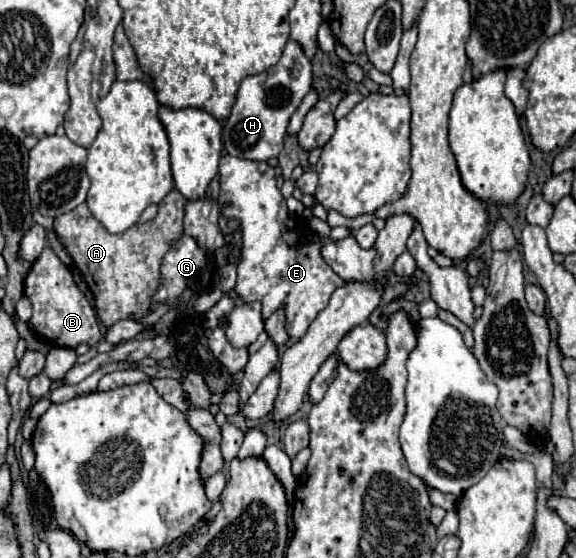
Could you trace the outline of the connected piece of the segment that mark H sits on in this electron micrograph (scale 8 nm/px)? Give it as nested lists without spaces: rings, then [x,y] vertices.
[[[288,39],[284,53],[276,65],[272,65],[264,73],[246,77],[242,81],[240,95],[236,95],[230,119],[224,121],[222,141],[226,151],[232,157],[250,161],[266,161],[270,157],[278,157],[284,145],[288,119],[292,117],[304,95],[310,91],[310,87],[312,87],[310,59],[304,55],[302,47],[294,39]]]

